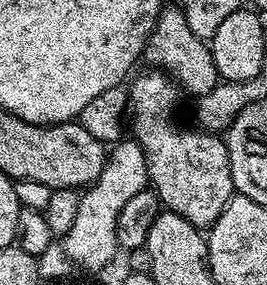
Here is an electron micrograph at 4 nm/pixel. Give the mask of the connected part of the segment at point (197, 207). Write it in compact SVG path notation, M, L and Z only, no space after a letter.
M156 68L148 72L150 74L138 73L128 83L127 89L131 134L133 130L132 137L145 153L151 189L161 199L165 210L183 216L183 220L192 226L212 228L235 193L231 180L231 160L224 137L200 128L184 130L173 119L178 87L164 72Z

